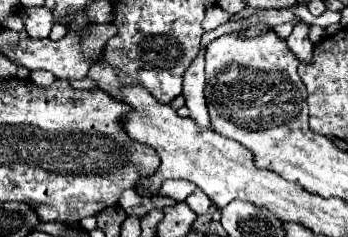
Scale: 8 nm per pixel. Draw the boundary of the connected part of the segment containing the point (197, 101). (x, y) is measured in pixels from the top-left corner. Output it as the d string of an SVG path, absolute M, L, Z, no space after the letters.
M199 51L197 59L189 65L189 69L185 71L183 77L183 97L185 97L185 105L189 109L189 117L203 129L211 129L211 119L207 113L207 103L205 103L205 95L203 95L203 87L205 87L205 55L203 51Z

